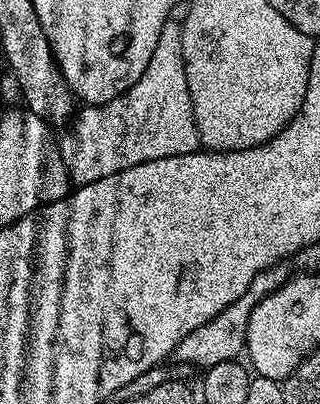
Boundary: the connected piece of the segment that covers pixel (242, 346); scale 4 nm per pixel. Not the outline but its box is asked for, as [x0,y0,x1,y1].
[173,263,289,371]

